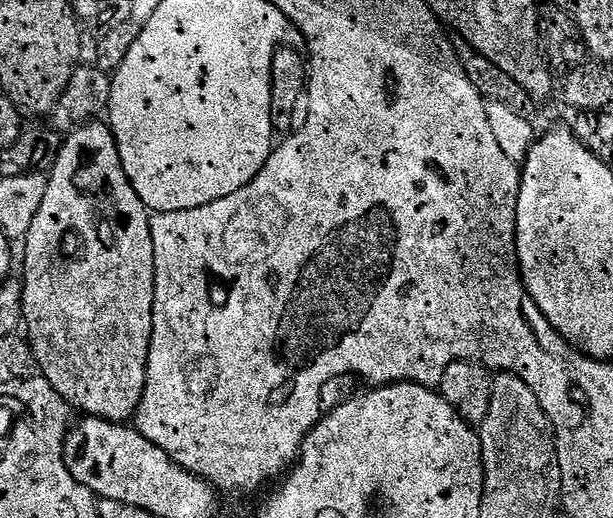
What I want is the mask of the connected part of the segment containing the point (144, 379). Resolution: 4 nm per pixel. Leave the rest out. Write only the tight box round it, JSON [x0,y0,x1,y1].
[22,149,157,423]

